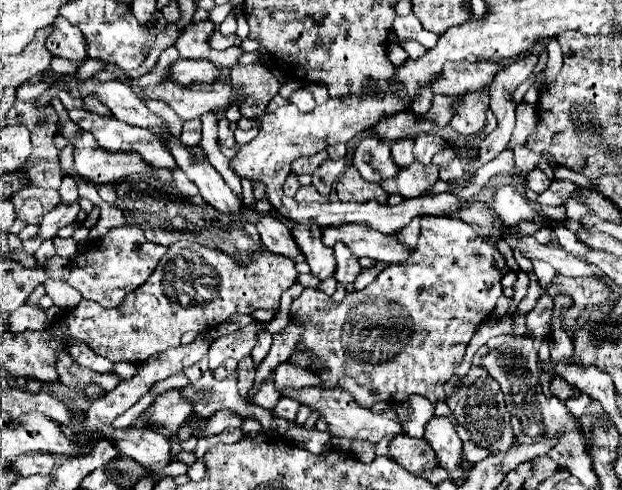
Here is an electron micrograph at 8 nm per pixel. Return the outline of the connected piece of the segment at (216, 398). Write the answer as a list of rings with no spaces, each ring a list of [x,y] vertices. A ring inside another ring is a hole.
[[[205,371],[203,377],[199,379],[199,387],[189,385],[183,389],[183,393],[187,393],[187,397],[195,401],[195,413],[201,417],[211,417],[219,409],[233,409],[241,413],[245,419],[257,419],[267,429],[279,427],[279,433],[285,433],[289,427],[299,426],[295,422],[287,423],[283,419],[275,419],[271,417],[269,411],[241,399],[235,383],[237,383],[237,371],[223,381],[213,379],[211,371]]]

